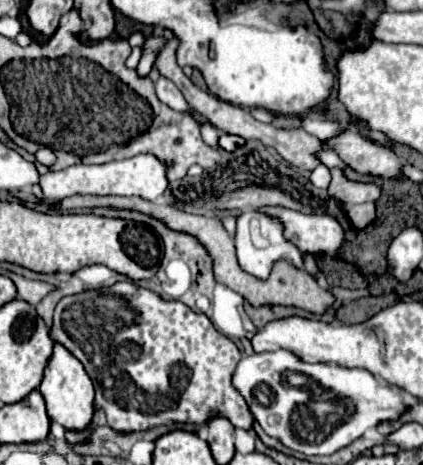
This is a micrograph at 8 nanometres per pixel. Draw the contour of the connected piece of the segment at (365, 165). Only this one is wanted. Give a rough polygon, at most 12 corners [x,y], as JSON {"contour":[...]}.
{"contour":[[355,128],[325,142],[359,174],[405,178],[403,160]]}

